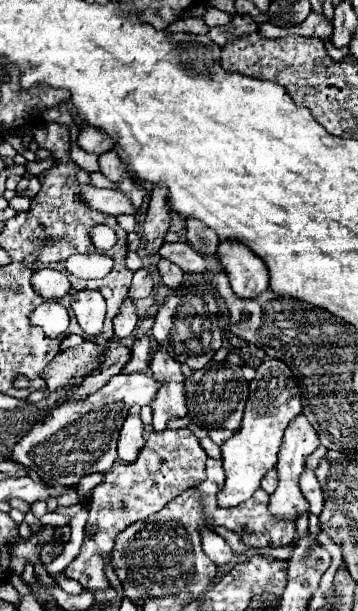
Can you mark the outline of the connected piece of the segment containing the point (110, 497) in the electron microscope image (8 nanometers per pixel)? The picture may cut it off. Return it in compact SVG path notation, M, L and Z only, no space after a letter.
M152 430L140 450L140 456L132 464L114 464L106 474L102 484L94 486L90 492L90 518L84 528L84 542L80 554L62 572L66 578L80 582L86 590L110 588L104 574L106 564L112 558L112 548L116 546L116 536L138 520L162 510L170 500L182 494L186 488L200 484L206 478L206 452L200 448L198 438L188 430Z

